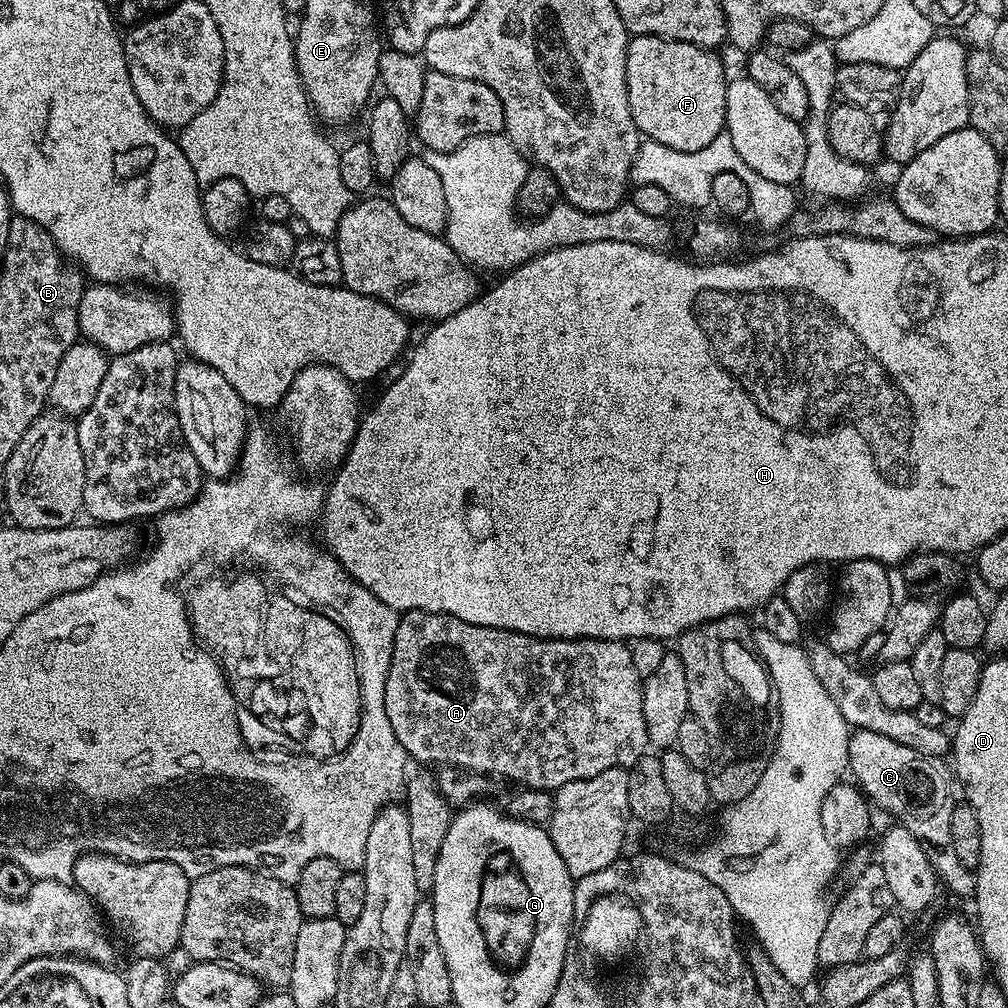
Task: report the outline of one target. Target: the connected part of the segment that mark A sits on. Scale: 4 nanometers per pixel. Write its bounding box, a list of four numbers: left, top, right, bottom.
[384,610,650,790]

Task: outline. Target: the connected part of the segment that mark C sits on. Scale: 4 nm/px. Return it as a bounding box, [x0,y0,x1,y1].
[848,728,975,896]

